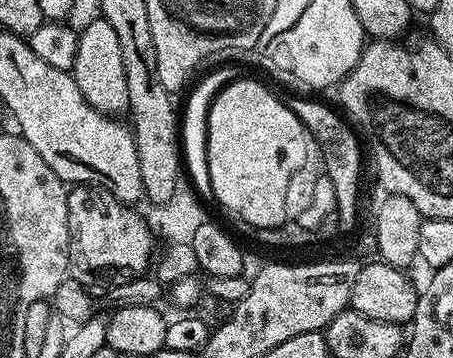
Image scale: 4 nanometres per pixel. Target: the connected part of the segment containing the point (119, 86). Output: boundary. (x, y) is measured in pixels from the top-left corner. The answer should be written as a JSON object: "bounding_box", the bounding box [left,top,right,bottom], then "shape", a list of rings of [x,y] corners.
{"bounding_box":[73,18,129,117],"shape":[[[96,18],[88,22],[84,28],[78,29],[77,58],[73,75],[77,82],[77,90],[97,111],[109,116],[118,117],[129,109],[129,86],[125,83],[125,62],[121,58],[121,42],[117,42],[117,33],[109,22]]]}

